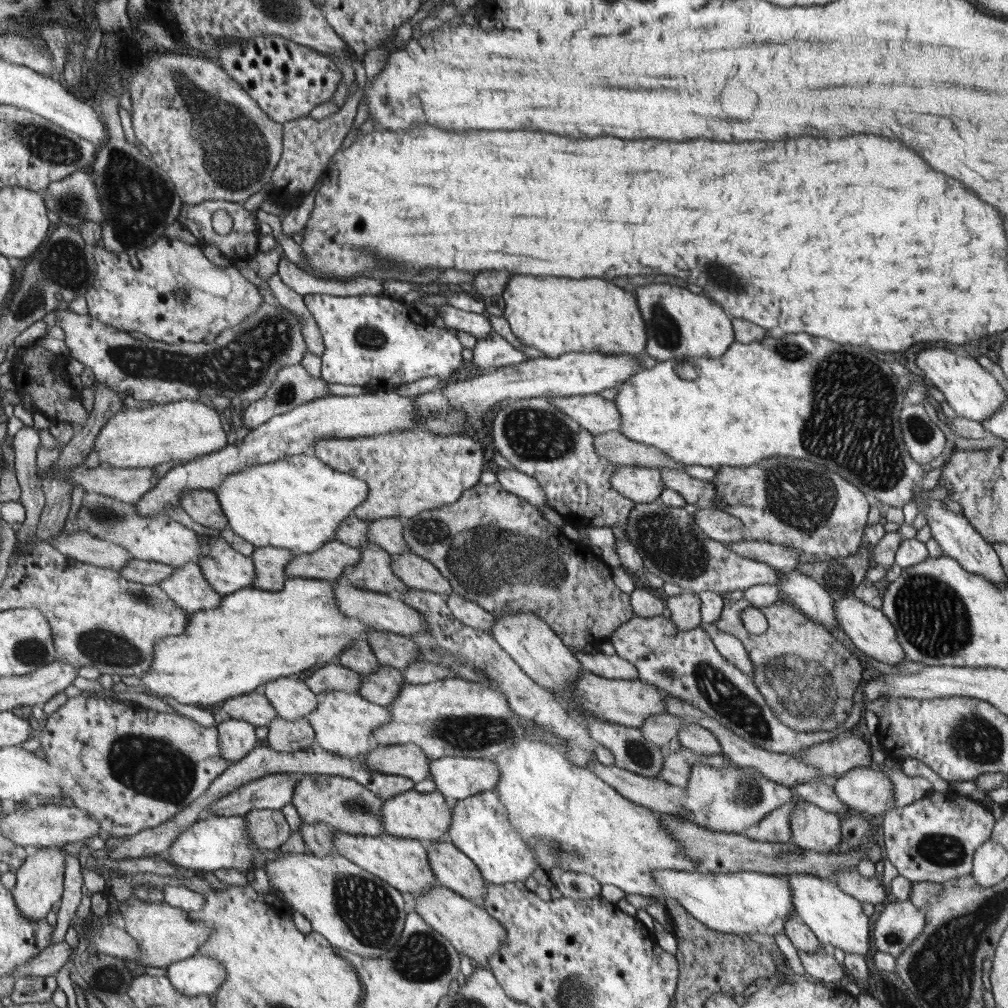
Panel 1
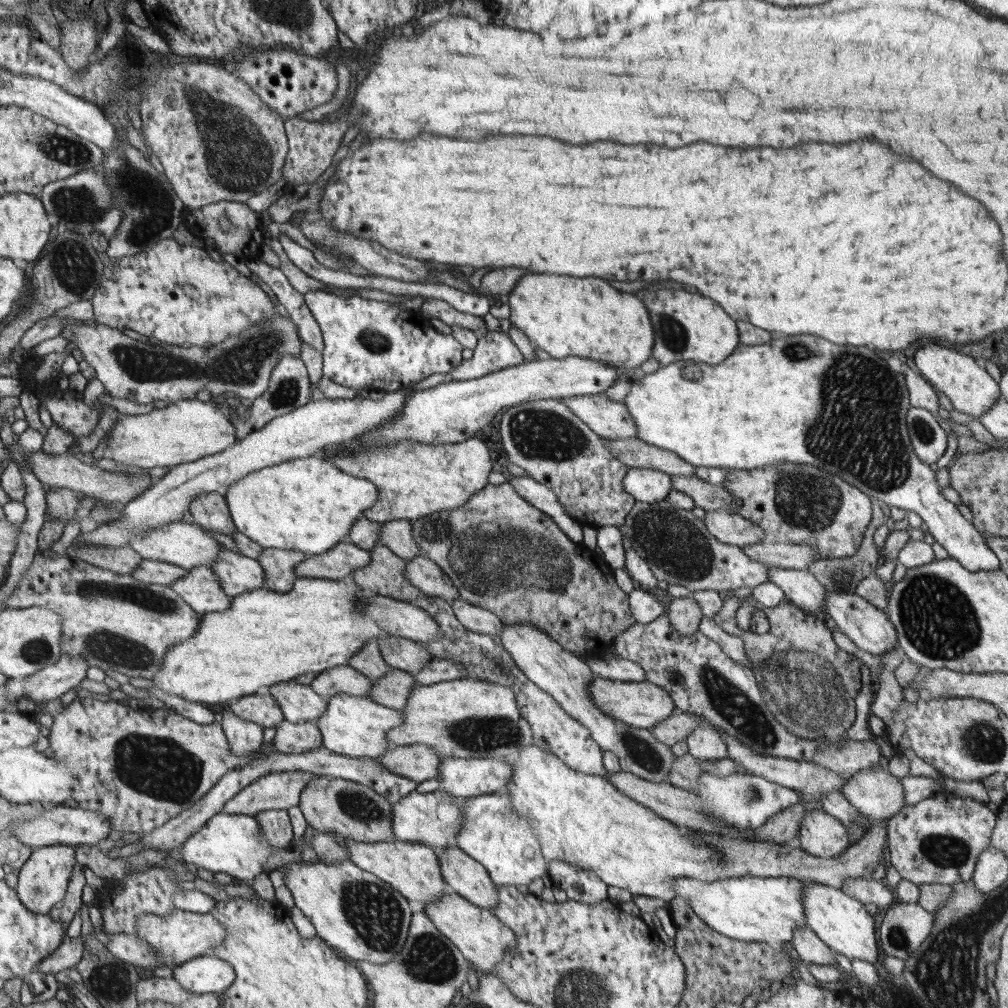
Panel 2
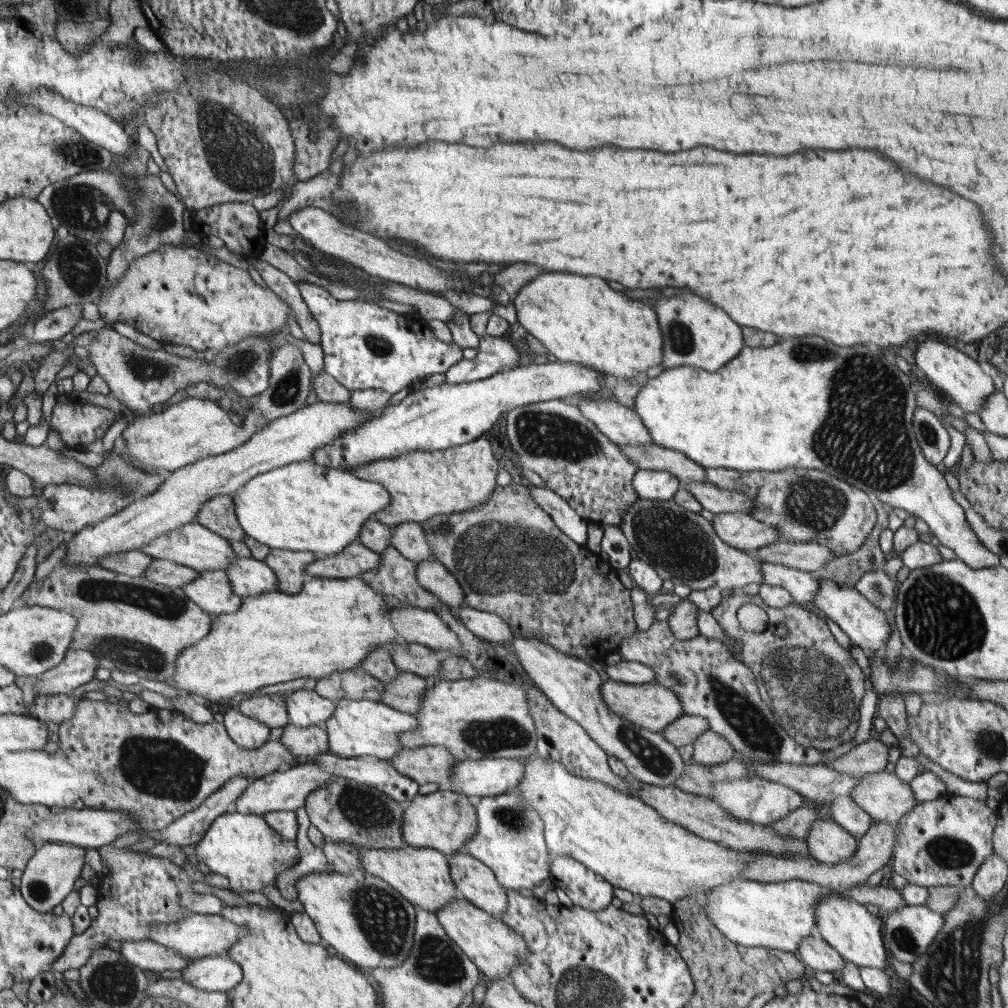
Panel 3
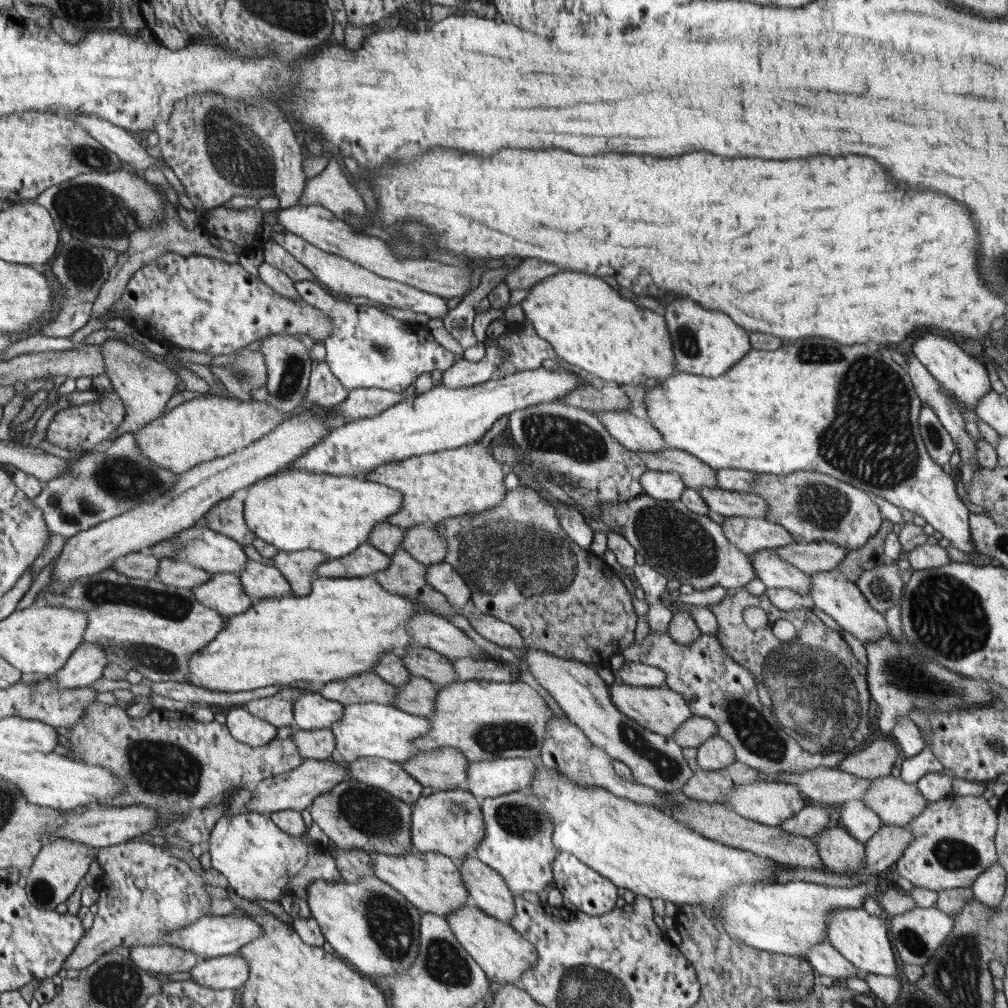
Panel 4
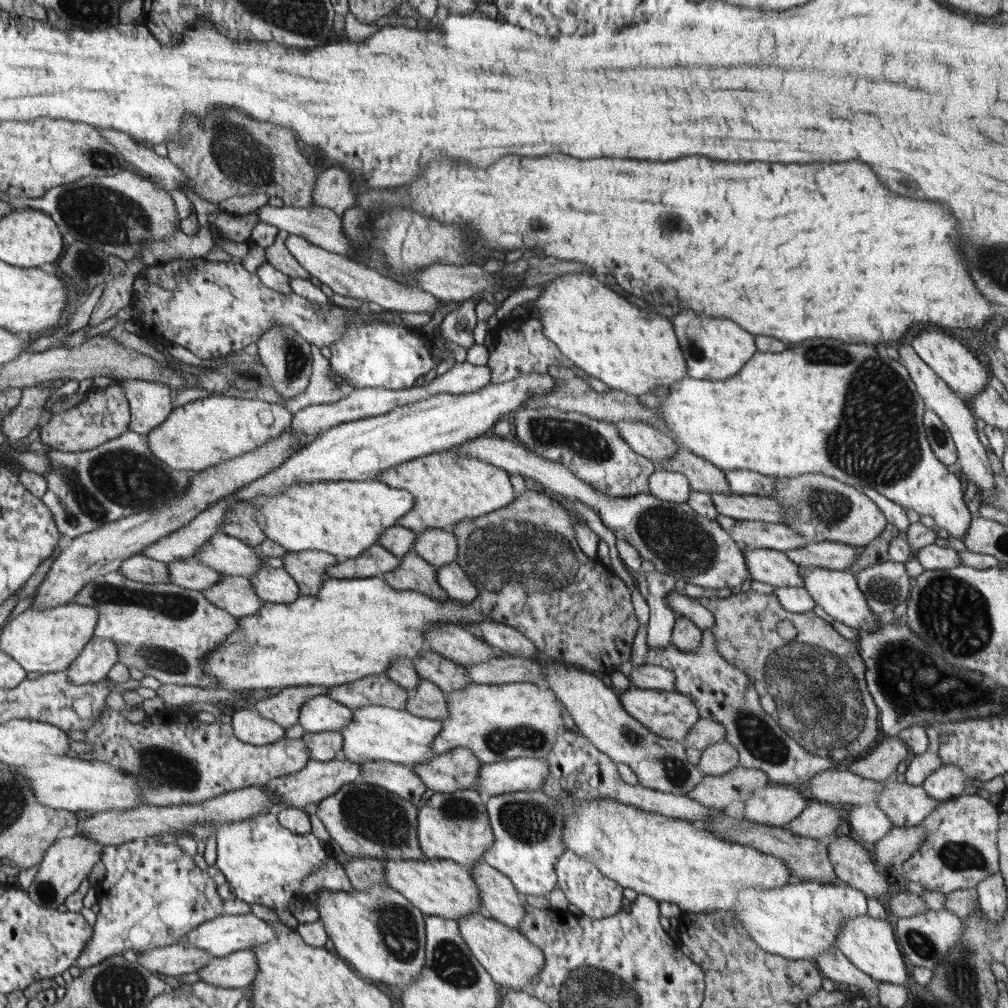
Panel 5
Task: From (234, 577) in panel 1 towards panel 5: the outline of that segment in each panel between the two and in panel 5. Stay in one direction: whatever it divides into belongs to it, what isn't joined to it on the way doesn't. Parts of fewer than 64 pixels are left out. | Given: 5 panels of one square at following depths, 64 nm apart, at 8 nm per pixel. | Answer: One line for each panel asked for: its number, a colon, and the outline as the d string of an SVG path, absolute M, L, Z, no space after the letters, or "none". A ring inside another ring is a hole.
2: M221 546L219 560L209 566L215 570L215 576L219 578L219 588L227 592L227 596L235 598L243 592L257 592L263 590L265 584L265 568L259 564L259 560L245 558L237 552L229 552Z
3: M237 556L237 560L231 562L231 566L223 572L227 572L231 580L231 592L235 592L239 598L277 592L277 574L265 562Z
4: M247 562L247 568L243 572L237 572L241 578L241 588L245 596L255 600L269 600L269 598L285 598L291 596L289 580L279 572L275 566L263 566L259 562Z
5: M261 566L255 574L247 576L251 580L251 586L255 594L263 602L273 604L293 604L299 596L297 580L283 568L269 568Z

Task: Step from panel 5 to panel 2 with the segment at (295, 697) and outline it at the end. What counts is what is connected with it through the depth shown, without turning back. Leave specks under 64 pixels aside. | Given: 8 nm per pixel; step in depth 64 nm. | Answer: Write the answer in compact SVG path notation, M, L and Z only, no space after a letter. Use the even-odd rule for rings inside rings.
M265 690L255 692L251 696L231 700L229 708L235 716L249 720L249 722L255 722L263 728L273 728L285 720L279 702Z

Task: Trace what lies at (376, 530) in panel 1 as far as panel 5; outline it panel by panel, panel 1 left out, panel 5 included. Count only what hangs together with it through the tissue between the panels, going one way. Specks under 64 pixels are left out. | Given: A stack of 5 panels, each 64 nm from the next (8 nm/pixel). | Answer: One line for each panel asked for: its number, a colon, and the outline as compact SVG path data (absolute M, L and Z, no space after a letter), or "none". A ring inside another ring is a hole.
2: M393 520L389 524L379 524L379 538L377 544L387 546L395 556L403 560L413 560L421 556L419 544L411 536L411 524L407 520Z
3: M417 522L391 528L391 548L399 550L399 554L411 562L431 560L435 556L431 544L425 540L425 532Z
4: M419 524L403 530L403 548L421 564L441 564L447 556L447 542L441 538L433 524Z
5: M429 528L425 532L415 534L413 552L435 568L447 566L457 560L457 540L451 532Z

